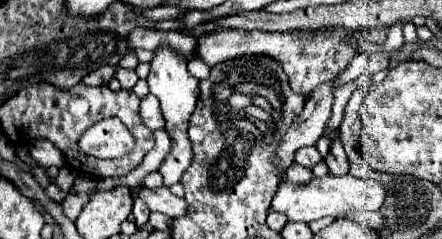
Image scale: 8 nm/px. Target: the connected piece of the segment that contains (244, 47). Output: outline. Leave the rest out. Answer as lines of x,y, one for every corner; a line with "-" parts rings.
216,30
214,34
202,34
198,38
198,58
208,66
216,66
228,58
244,54
266,54
278,60
294,92
308,96
312,88
340,74
356,54
356,50
344,40
346,30
318,30
318,32
264,32
264,30

